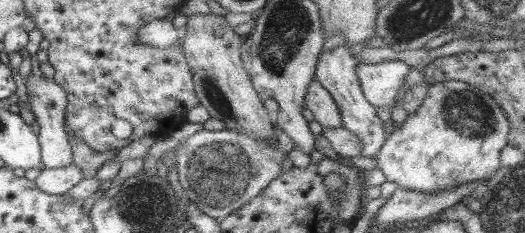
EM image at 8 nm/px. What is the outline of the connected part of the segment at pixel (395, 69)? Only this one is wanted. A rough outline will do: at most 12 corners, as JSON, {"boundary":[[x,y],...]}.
{"boundary":[[403,61],[358,63],[365,98],[395,103],[411,67]]}

